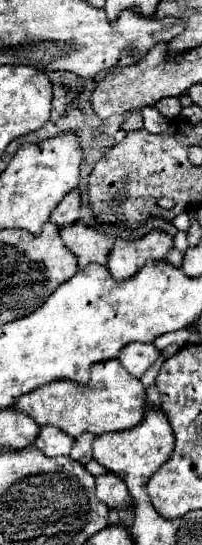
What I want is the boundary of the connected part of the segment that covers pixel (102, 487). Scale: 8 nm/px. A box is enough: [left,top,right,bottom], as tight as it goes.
[95,472,131,508]

